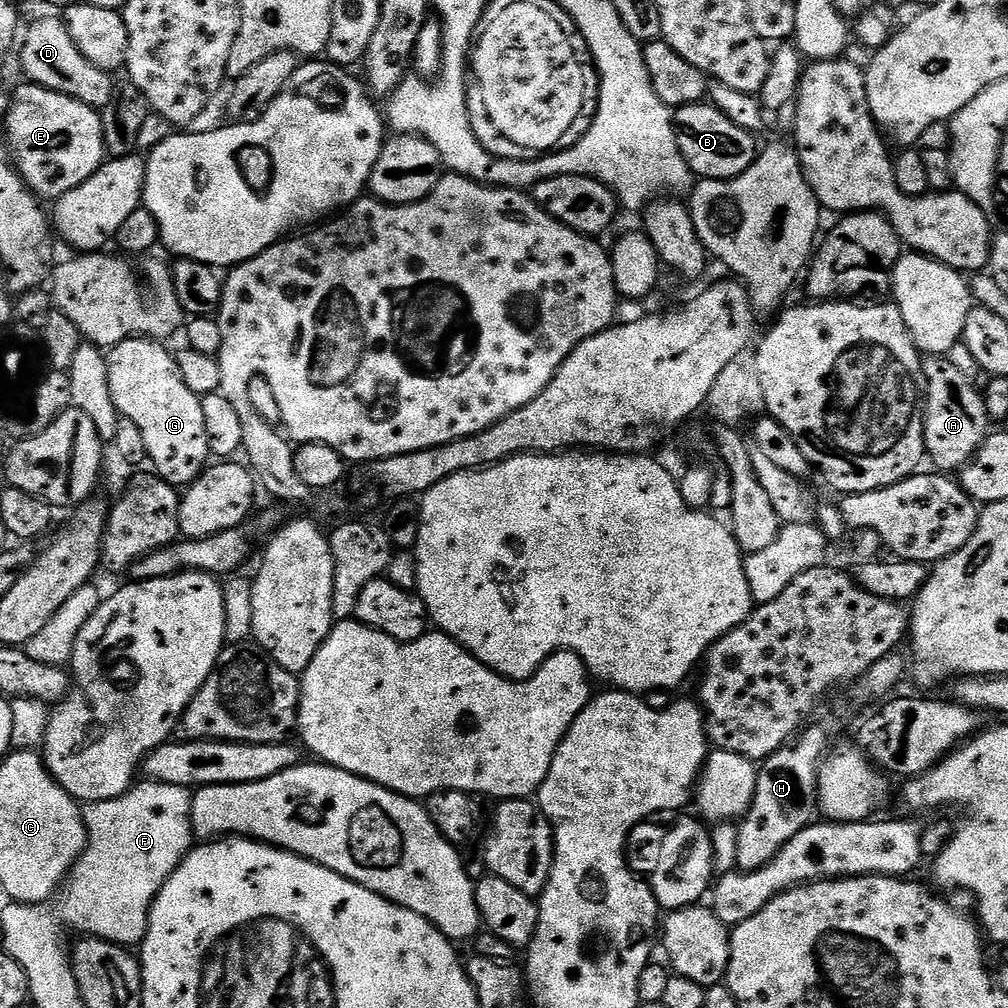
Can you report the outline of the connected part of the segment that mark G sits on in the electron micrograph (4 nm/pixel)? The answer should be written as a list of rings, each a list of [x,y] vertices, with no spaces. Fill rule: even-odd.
[[[134,336],[114,345],[107,353],[108,373],[110,374],[110,398],[114,398],[114,406],[121,416],[130,418],[138,430],[142,430],[142,439],[146,441],[148,460],[153,464],[155,475],[162,477],[168,484],[187,486],[196,481],[204,473],[210,460],[208,439],[206,438],[206,422],[202,419],[200,397],[195,396],[182,382],[182,374],[176,365],[176,357],[164,349],[159,340],[150,340],[147,336]]]

